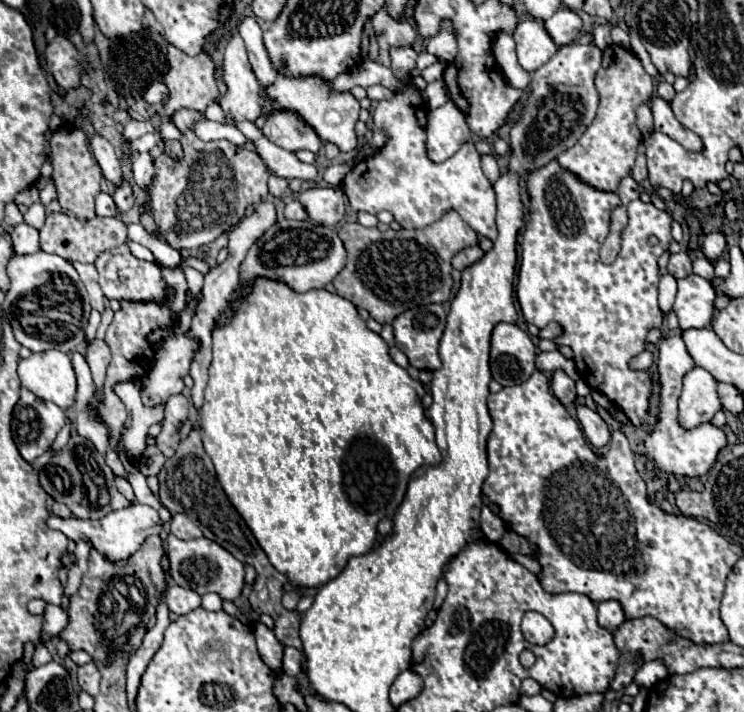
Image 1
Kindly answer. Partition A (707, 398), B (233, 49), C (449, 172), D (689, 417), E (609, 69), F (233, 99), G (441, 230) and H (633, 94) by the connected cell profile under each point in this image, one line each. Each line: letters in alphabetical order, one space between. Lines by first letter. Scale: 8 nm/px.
A D
B F
C
E H
G

